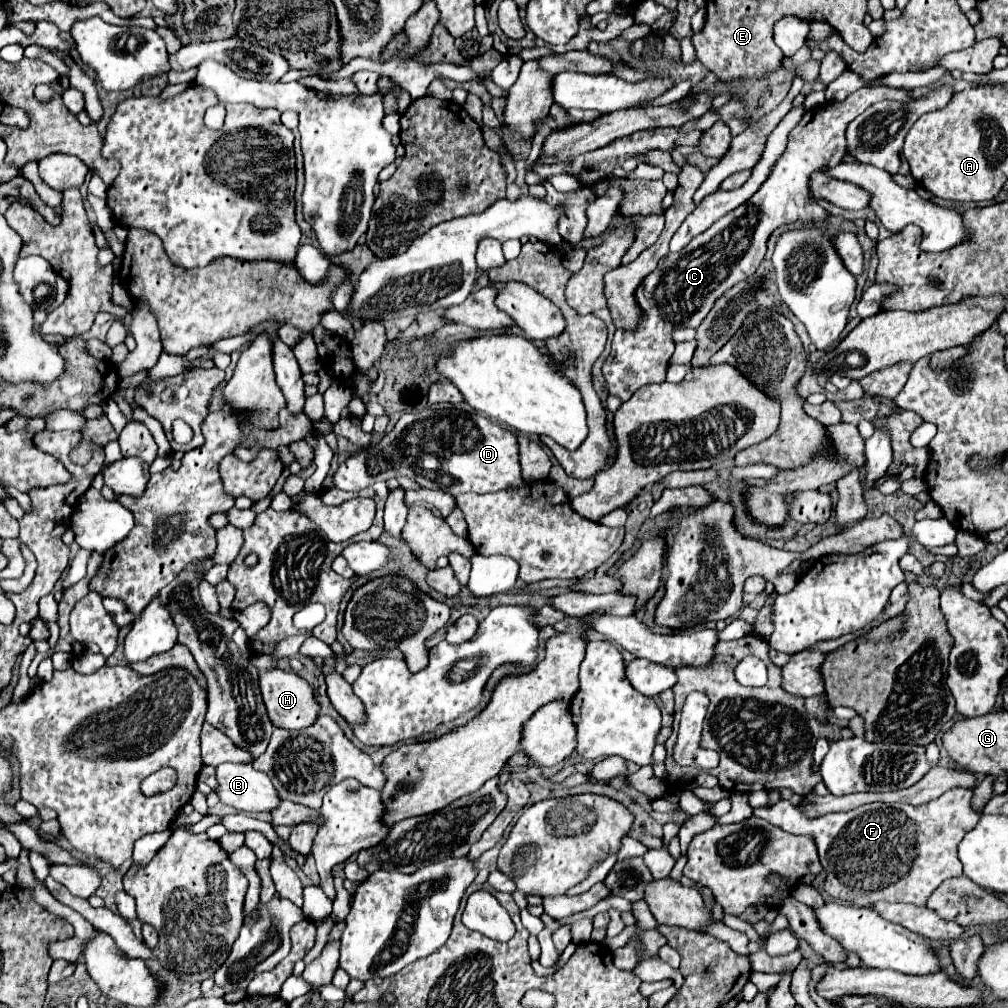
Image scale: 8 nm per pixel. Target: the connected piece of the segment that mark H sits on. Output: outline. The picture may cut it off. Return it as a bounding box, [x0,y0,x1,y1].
[259,668,319,730]

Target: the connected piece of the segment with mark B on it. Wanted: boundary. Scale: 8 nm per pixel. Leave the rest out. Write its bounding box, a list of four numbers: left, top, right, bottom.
[215,762,279,812]

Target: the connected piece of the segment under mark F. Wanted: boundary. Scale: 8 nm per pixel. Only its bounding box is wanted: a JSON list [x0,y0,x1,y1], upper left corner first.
[753,788,981,906]

